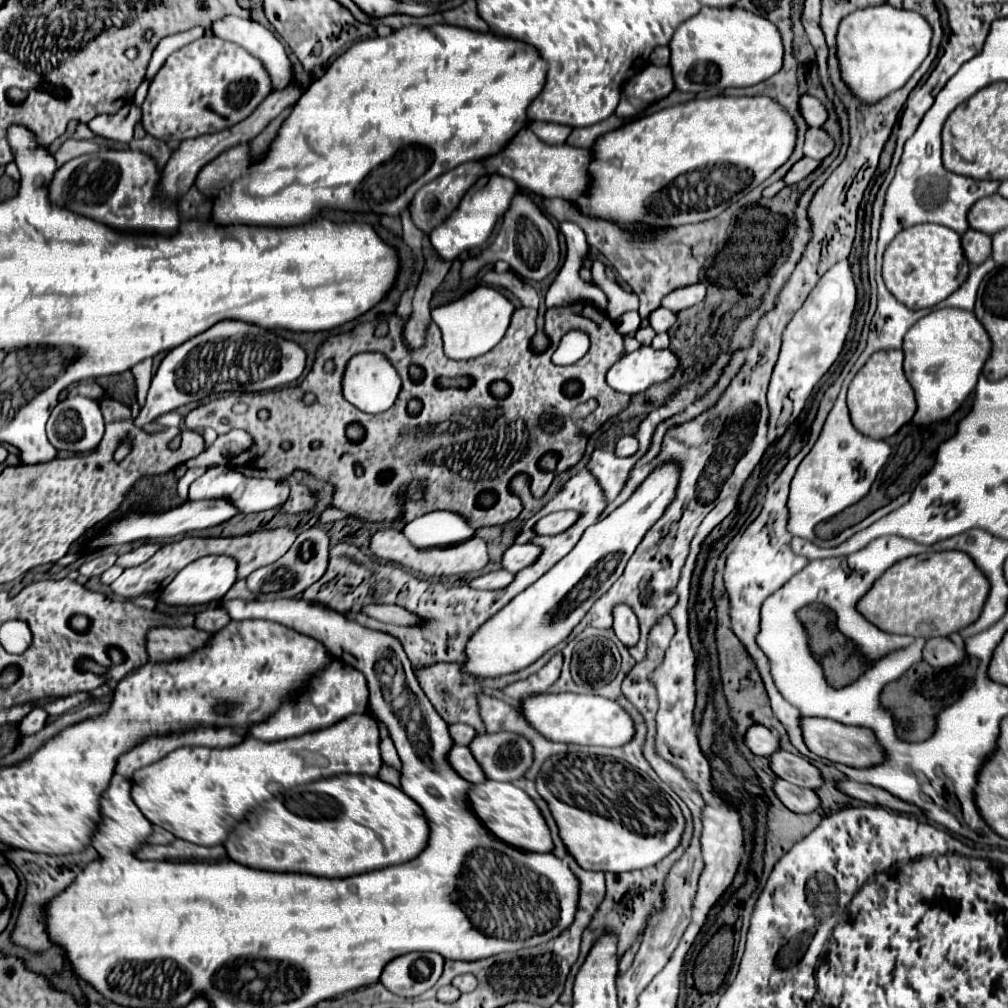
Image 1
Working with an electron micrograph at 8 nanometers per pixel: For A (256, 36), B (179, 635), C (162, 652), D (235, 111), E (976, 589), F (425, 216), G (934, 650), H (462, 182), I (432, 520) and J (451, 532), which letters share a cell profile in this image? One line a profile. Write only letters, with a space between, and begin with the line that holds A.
A
B C
D
E
F H
G
I J

